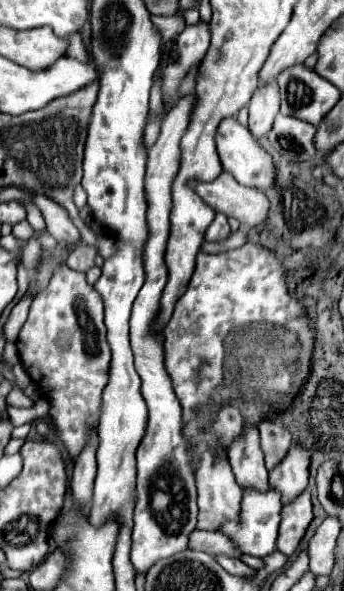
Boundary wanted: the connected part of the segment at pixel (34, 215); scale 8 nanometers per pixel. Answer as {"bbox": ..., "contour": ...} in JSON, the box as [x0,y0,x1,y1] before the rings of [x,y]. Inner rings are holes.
{"bbox":[23,204,45,230],"contour":[[[23,204],[25,210],[27,210],[26,219],[29,220],[29,224],[33,226],[33,230],[45,230],[45,222],[43,222],[43,216],[39,208],[34,204]]]}

